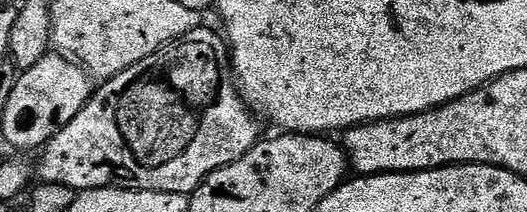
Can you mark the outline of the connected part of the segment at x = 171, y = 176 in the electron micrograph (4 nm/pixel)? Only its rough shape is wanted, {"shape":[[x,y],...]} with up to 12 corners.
{"shape":[[197,27],[94,89],[38,179],[187,196],[259,143]]}

